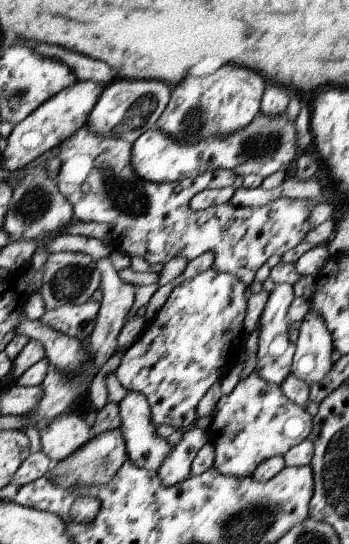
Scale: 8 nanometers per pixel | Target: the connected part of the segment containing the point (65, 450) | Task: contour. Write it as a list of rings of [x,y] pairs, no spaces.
[[[71,410],[54,417],[39,433],[42,451],[53,460],[53,464],[64,461],[92,437],[91,427]]]

